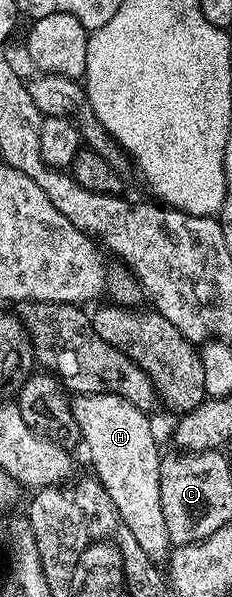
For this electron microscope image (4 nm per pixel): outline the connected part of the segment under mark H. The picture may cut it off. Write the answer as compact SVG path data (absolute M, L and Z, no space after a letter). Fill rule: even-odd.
M78 394L71 403L83 445L88 445L92 466L96 469L94 477L106 488L110 500L114 500L114 508L118 508L122 520L126 520L126 528L134 532L134 540L138 540L142 552L146 552L152 562L167 563L173 545L162 516L162 453L156 447L156 434L148 419L151 417L117 394Z

